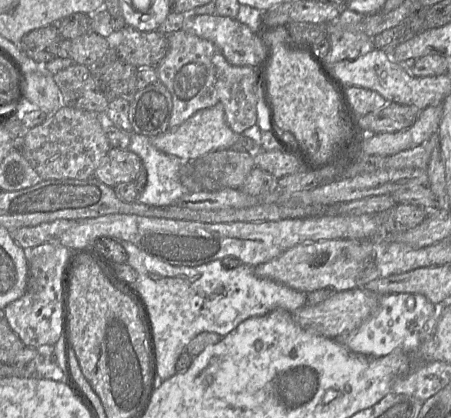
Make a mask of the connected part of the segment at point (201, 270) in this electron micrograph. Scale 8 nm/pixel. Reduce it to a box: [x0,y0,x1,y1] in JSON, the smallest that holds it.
[120,240,307,382]

